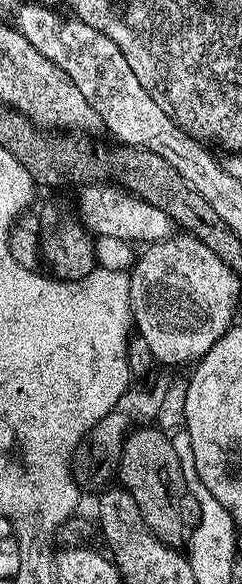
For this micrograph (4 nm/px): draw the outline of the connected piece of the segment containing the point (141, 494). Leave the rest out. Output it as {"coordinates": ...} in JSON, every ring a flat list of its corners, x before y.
{"coordinates":[[142,425,129,431,122,446,122,452,117,459,118,478,121,485,136,500,136,508,140,508,140,516,144,524,161,542,177,547,183,541,182,522,178,519,178,510,170,499,170,490,183,489,180,460,173,452,170,438,153,425]]}

